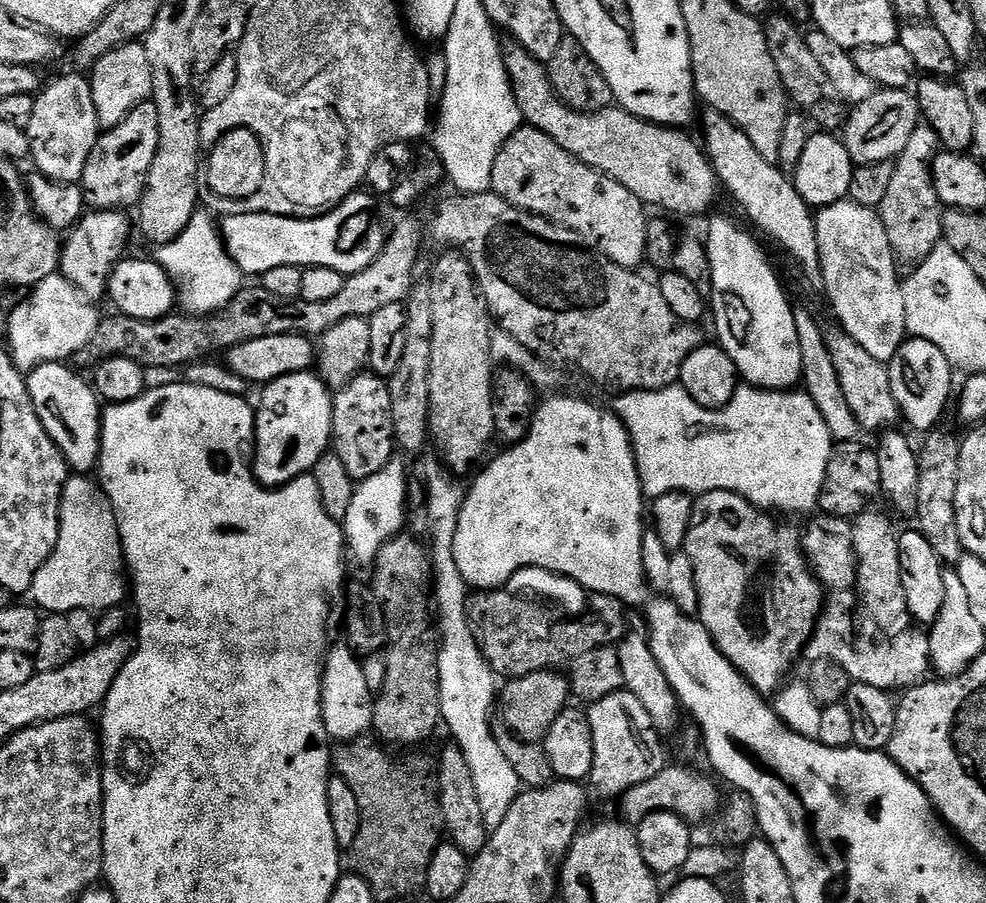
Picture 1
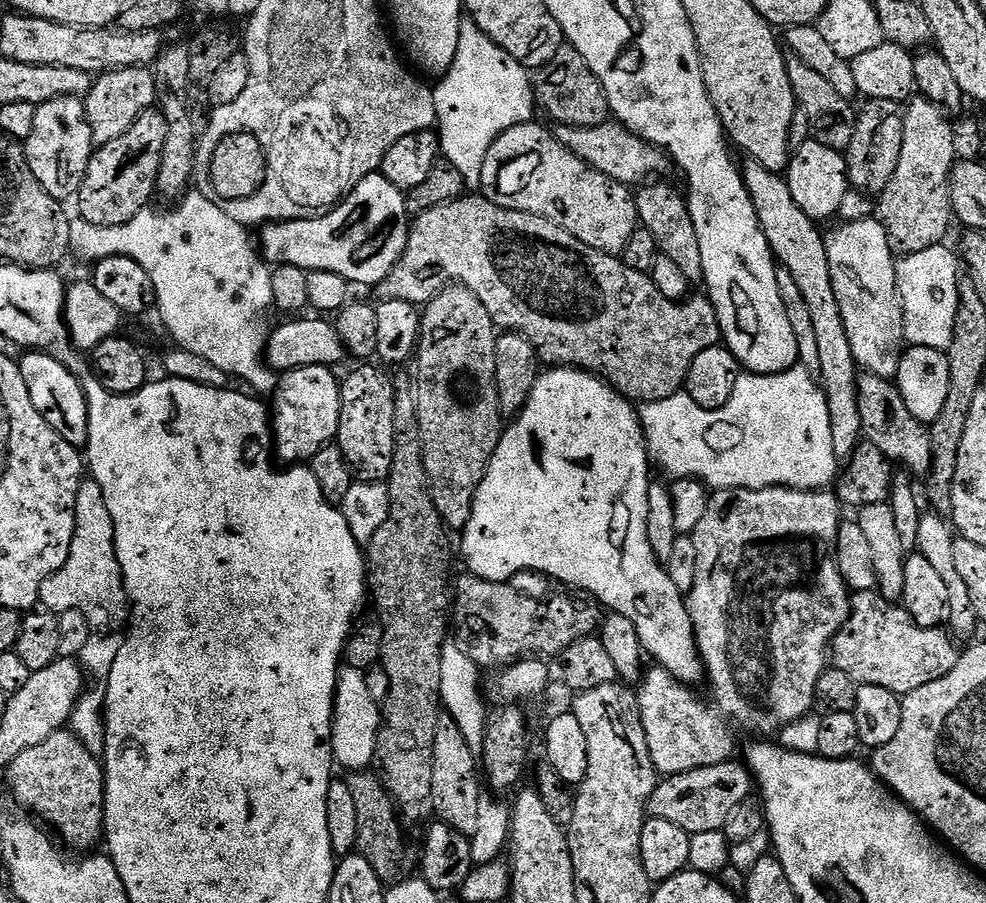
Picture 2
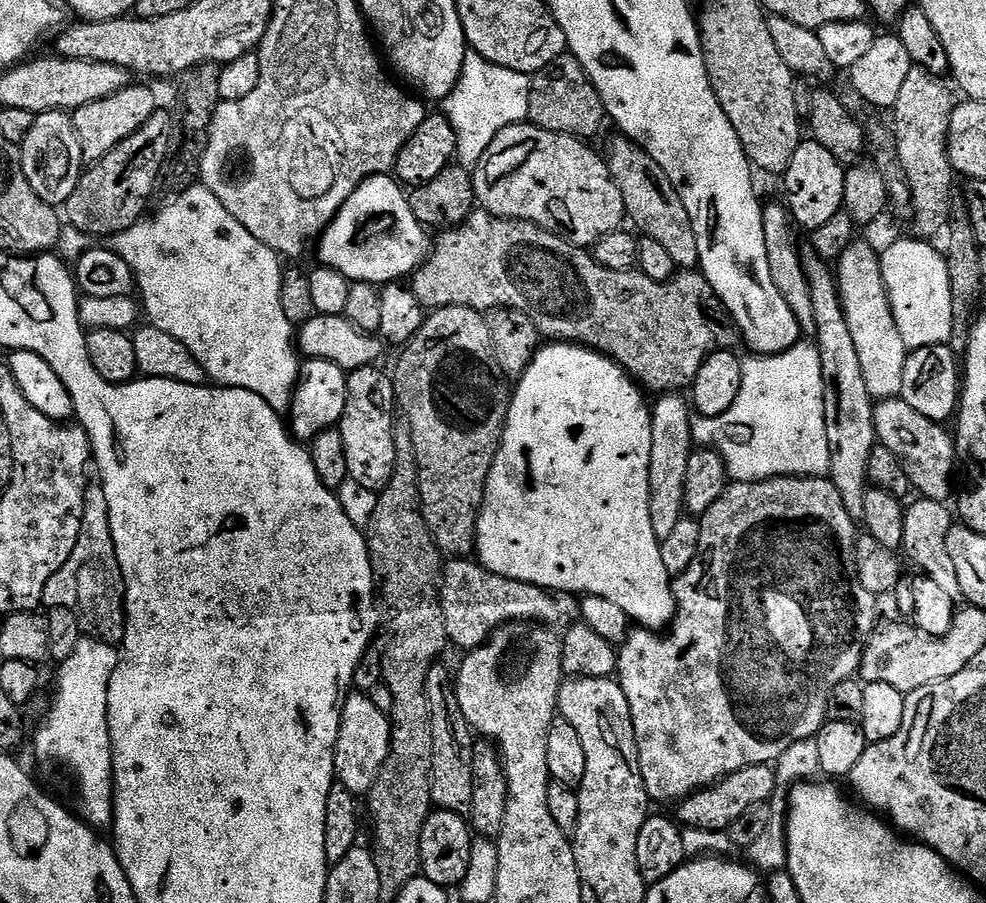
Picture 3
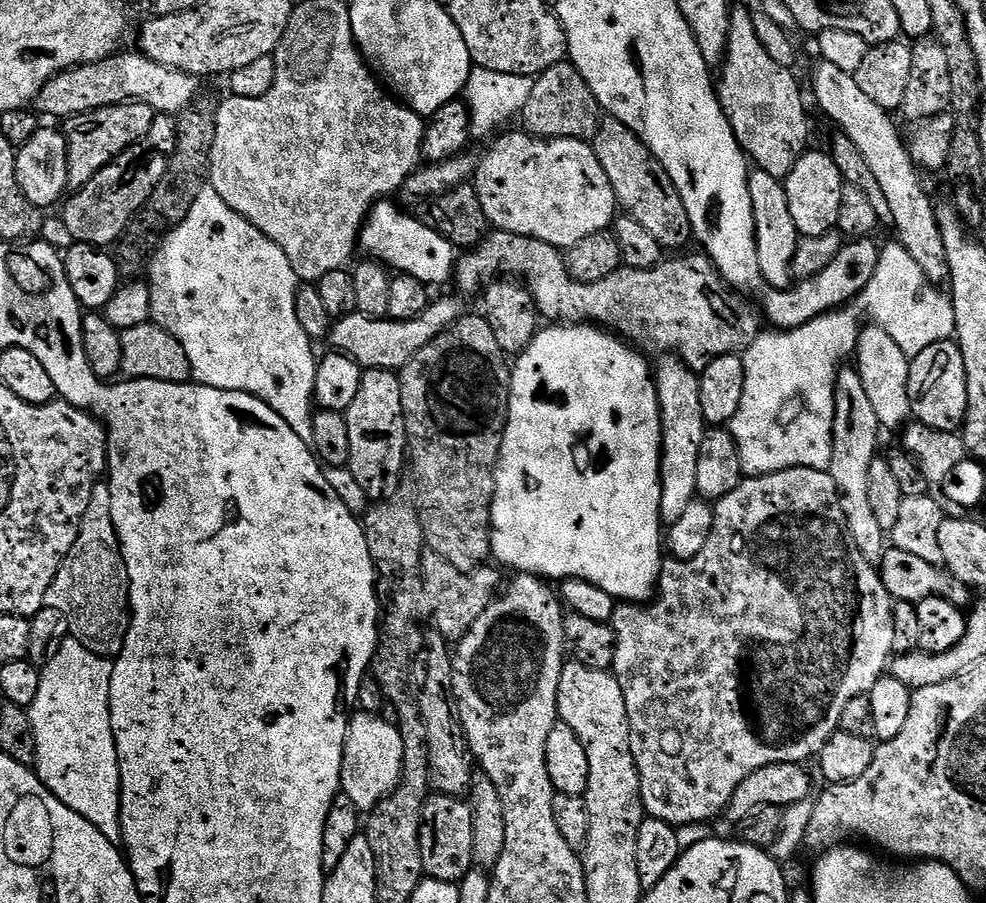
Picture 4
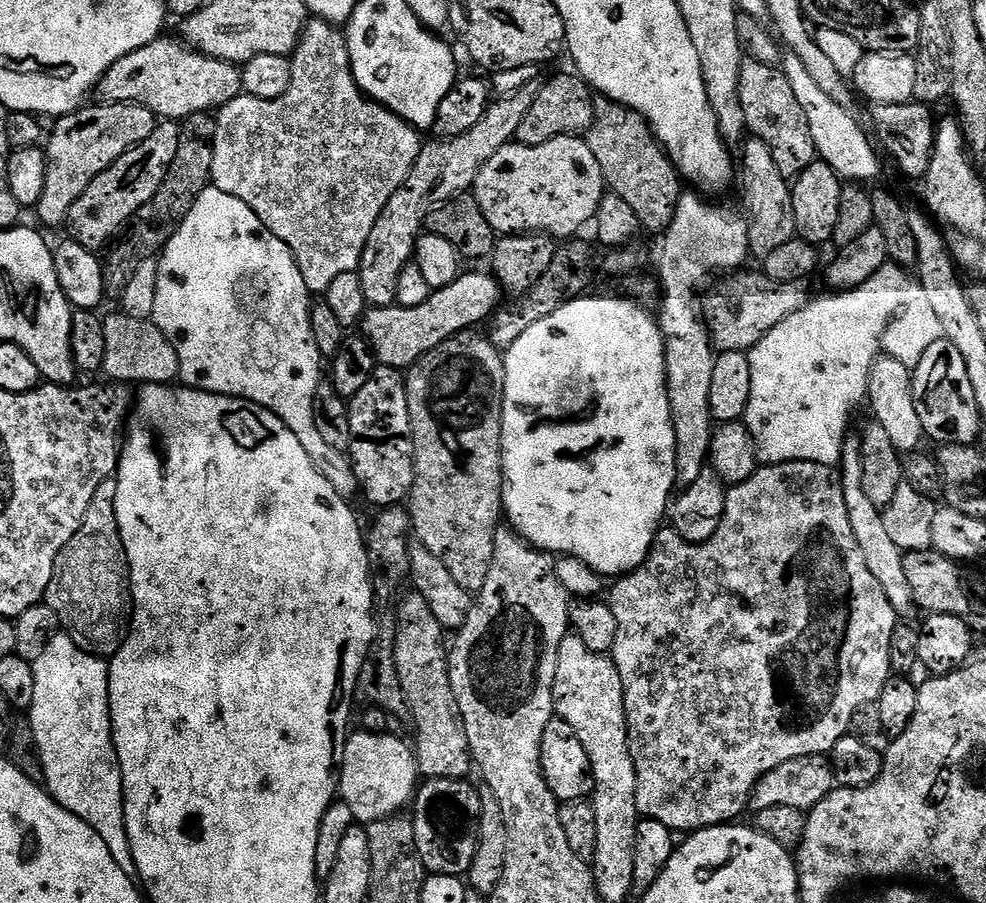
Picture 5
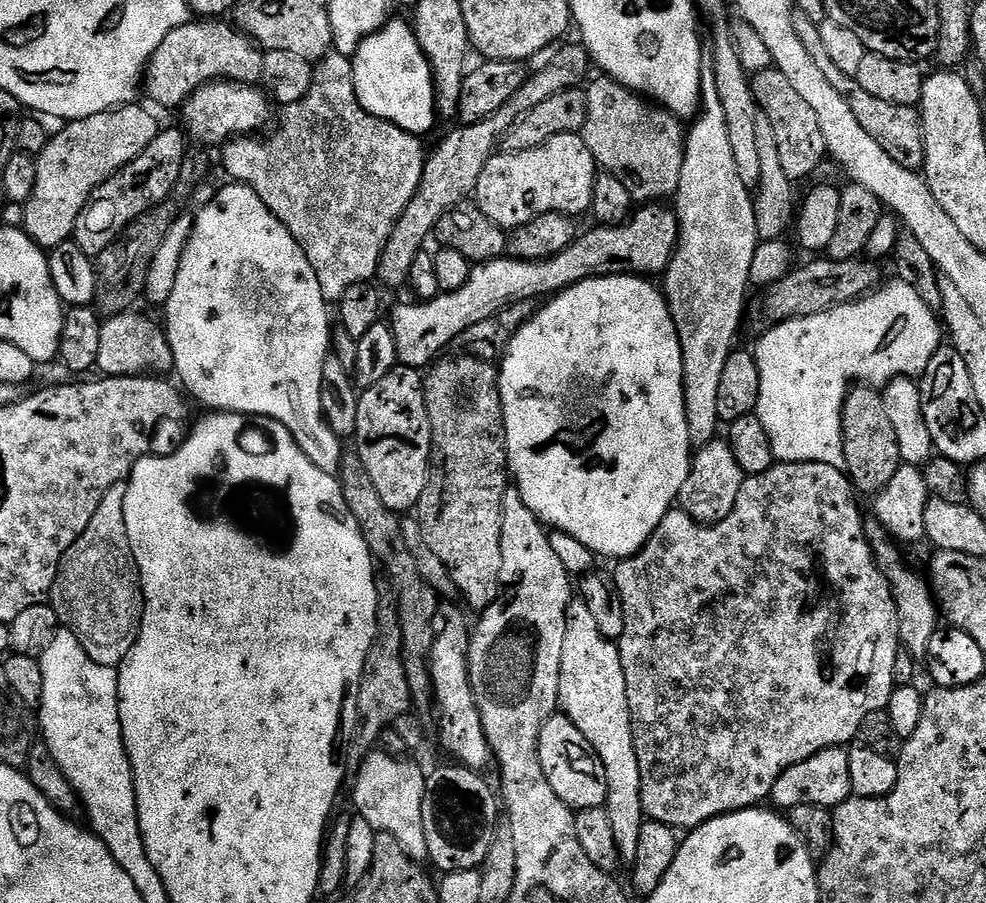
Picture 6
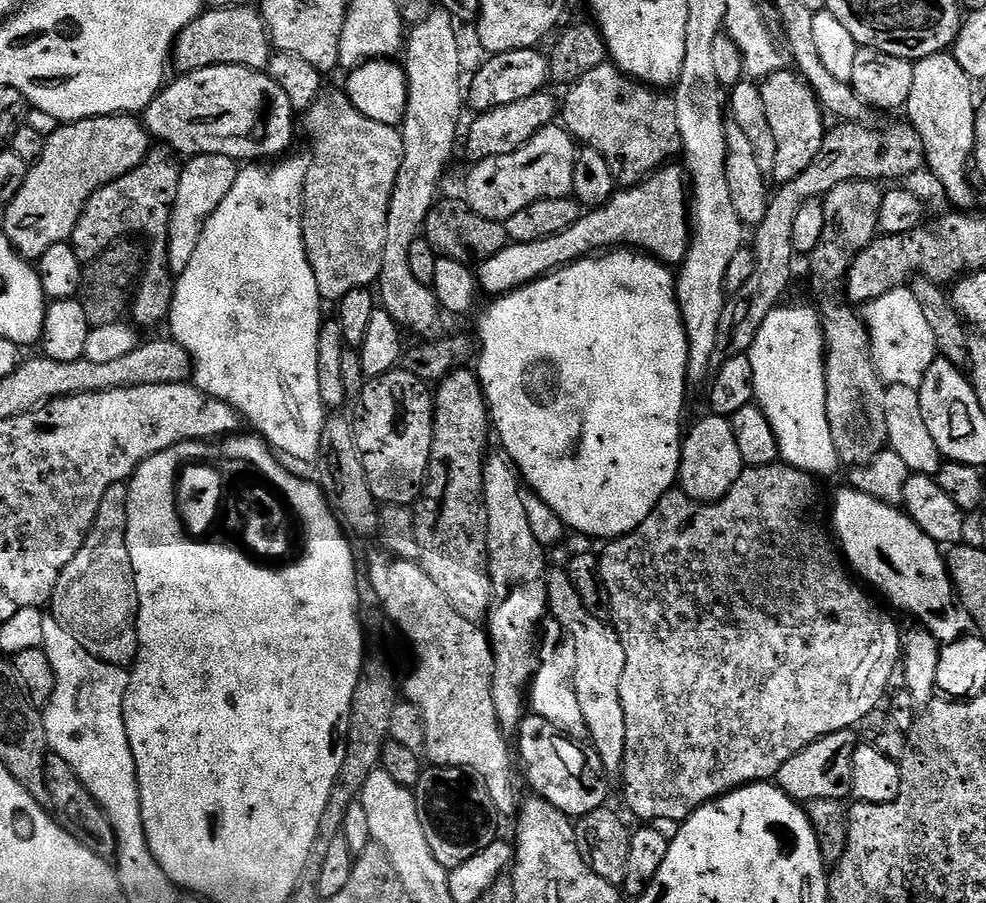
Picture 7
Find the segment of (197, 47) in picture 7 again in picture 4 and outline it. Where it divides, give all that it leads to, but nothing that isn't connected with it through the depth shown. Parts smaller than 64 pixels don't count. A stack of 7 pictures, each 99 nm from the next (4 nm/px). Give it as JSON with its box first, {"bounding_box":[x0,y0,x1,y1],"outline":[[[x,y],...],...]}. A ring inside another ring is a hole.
{"bounding_box":[34,50,197,118],"outline":[[[139,50],[124,51],[117,51],[104,60],[67,68],[64,72],[51,76],[34,97],[35,111],[45,117],[67,118],[106,106],[139,102],[150,105],[157,114],[179,114],[197,98],[197,77],[170,66],[162,66],[146,58]]]}

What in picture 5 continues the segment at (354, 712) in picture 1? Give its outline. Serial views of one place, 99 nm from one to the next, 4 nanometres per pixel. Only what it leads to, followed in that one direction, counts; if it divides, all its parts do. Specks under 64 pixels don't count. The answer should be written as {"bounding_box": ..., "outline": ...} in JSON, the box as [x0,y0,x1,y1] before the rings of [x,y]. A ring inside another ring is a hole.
{"bounding_box":[338,730,418,826],"outline":[[[356,730],[348,737],[348,741],[344,743],[344,755],[340,758],[338,765],[338,796],[339,799],[346,802],[346,806],[350,806],[353,821],[359,822],[361,825],[367,826],[395,817],[404,807],[413,803],[416,790],[418,787],[418,769],[416,766],[416,753],[404,740],[399,740],[391,734],[374,734],[373,732],[365,732]]]}

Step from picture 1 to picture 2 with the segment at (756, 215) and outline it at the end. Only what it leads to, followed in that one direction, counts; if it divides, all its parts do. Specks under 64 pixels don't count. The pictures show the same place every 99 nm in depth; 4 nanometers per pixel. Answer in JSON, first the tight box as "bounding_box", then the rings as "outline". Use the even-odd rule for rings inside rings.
{"bounding_box":[742,162,861,458],"outline":[[[755,162],[745,163],[742,168],[744,185],[748,188],[748,197],[754,202],[754,210],[758,214],[760,229],[766,234],[766,242],[772,250],[779,267],[790,270],[790,278],[802,293],[806,307],[810,310],[810,319],[814,325],[814,339],[818,342],[818,383],[824,393],[830,410],[830,434],[834,438],[834,454],[837,458],[847,458],[861,443],[860,407],[858,406],[858,365],[850,350],[850,338],[846,334],[846,322],[842,318],[842,306],[838,306],[838,298],[834,294],[834,282],[830,278],[830,262],[826,258],[825,233],[819,232],[817,221],[811,220],[794,202],[794,194],[790,194],[790,186],[783,175],[766,170]]]}

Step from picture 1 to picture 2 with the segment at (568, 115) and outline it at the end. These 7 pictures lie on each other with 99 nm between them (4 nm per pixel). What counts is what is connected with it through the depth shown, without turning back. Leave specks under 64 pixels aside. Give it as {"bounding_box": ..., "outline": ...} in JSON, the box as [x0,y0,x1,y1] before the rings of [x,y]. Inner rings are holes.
{"bounding_box":[554,122,670,186],"outline":[[[609,122],[593,128],[566,128],[555,129],[554,135],[562,146],[566,146],[582,162],[586,162],[594,170],[606,174],[619,184],[640,186],[651,181],[664,167],[669,167],[670,161],[653,144],[647,144],[642,138],[635,136],[629,128],[619,122]]]}

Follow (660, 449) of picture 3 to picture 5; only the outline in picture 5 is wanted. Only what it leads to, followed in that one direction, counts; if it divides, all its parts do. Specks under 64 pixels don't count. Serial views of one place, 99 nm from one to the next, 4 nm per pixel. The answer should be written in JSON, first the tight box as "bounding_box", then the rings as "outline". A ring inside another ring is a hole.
{"bounding_box":[658,191,750,489],"outline":[[[685,191],[681,195],[668,231],[663,233],[658,275],[662,296],[664,292],[658,323],[664,334],[664,365],[676,435],[676,483],[681,489],[696,482],[706,470],[714,427],[710,410],[710,378],[714,375],[717,353],[702,315],[700,287],[715,272],[728,274],[743,269],[744,259],[750,256],[747,219],[739,211],[715,208],[703,200],[703,195],[692,192]]]}

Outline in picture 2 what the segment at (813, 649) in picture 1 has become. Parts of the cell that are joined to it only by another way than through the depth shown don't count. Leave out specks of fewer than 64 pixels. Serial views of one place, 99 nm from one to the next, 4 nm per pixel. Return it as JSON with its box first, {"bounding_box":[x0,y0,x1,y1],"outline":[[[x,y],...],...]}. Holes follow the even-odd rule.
{"bounding_box":[830,591,960,698],"outline":[[[875,591],[861,592],[851,597],[848,620],[832,640],[830,652],[836,655],[834,667],[850,674],[856,685],[886,686],[903,698],[954,670],[960,652],[957,641],[944,631],[943,627],[918,626],[906,609],[892,602],[882,603]]]}

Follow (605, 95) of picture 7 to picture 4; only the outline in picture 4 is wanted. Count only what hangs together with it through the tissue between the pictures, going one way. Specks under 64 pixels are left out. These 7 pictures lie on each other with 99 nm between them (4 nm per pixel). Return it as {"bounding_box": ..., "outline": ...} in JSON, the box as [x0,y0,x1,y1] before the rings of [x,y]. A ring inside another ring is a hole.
{"bounding_box":[591,115,693,250],"outline":[[[605,115],[591,146],[596,151],[598,162],[602,162],[602,170],[606,170],[606,178],[610,178],[617,205],[632,216],[634,222],[640,223],[653,238],[658,238],[665,250],[684,248],[688,240],[690,244],[693,239],[692,223],[686,214],[686,206],[682,206],[682,198],[674,182],[670,182],[670,174],[666,174],[662,162],[654,158],[654,154],[641,142],[638,134],[634,134],[634,130],[614,117]]]}

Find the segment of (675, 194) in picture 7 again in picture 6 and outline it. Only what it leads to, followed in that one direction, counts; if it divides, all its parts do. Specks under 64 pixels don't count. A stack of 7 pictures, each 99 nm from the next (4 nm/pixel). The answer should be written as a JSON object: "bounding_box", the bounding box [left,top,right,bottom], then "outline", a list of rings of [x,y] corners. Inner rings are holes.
{"bounding_box":[390,202,675,369],"outline":[[[648,202],[629,220],[595,226],[581,231],[570,246],[545,260],[514,260],[497,258],[477,263],[468,277],[453,292],[440,292],[432,299],[416,304],[400,304],[392,312],[390,344],[403,367],[427,369],[441,355],[444,347],[455,345],[462,330],[470,330],[477,322],[499,316],[509,305],[529,302],[535,296],[551,298],[571,284],[599,276],[659,277],[668,268],[675,247],[675,223],[668,212],[656,202]]]}

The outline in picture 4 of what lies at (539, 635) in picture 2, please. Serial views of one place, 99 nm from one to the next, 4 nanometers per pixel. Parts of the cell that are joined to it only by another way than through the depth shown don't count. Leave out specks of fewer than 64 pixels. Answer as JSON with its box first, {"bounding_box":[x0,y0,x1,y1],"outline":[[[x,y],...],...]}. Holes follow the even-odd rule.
{"bounding_box":[420,551,502,642],"outline":[[[425,551],[420,563],[420,577],[424,583],[426,608],[432,611],[431,627],[441,632],[449,642],[459,642],[468,633],[468,628],[480,617],[482,610],[492,603],[494,593],[501,587],[502,579],[495,567],[481,566],[473,572],[463,572],[438,554]],[[493,591],[493,592],[492,592]]]}

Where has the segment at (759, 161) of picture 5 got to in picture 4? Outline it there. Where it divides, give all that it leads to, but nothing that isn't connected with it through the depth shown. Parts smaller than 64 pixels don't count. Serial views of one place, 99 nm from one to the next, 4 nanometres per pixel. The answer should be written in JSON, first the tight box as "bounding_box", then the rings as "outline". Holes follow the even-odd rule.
{"bounding_box":[748,170,801,290],"outline":[[[756,170],[748,177],[748,189],[750,190],[750,206],[754,206],[758,270],[762,270],[762,278],[771,288],[787,290],[794,284],[792,263],[794,250],[798,246],[801,234],[794,226],[793,216],[790,215],[790,202],[786,202],[784,182]]]}

